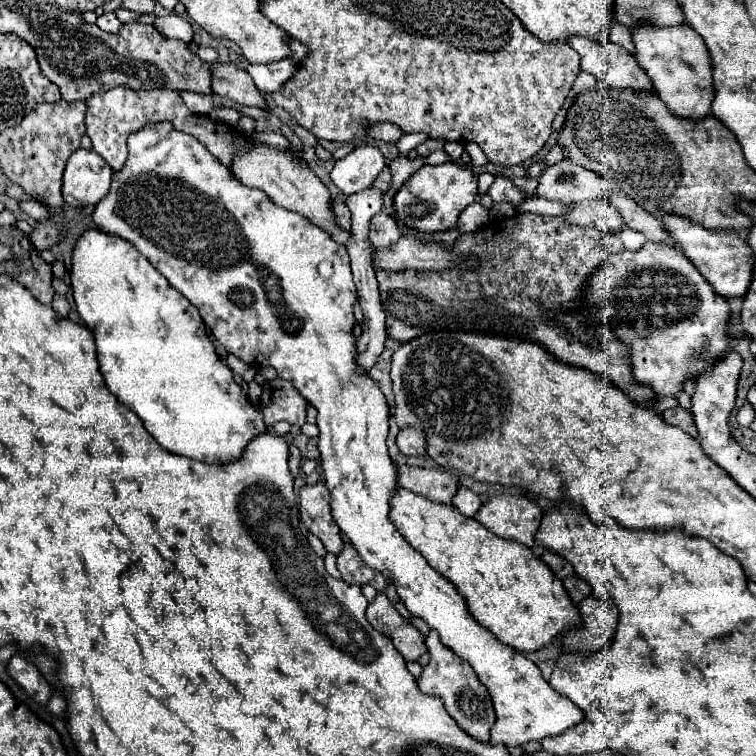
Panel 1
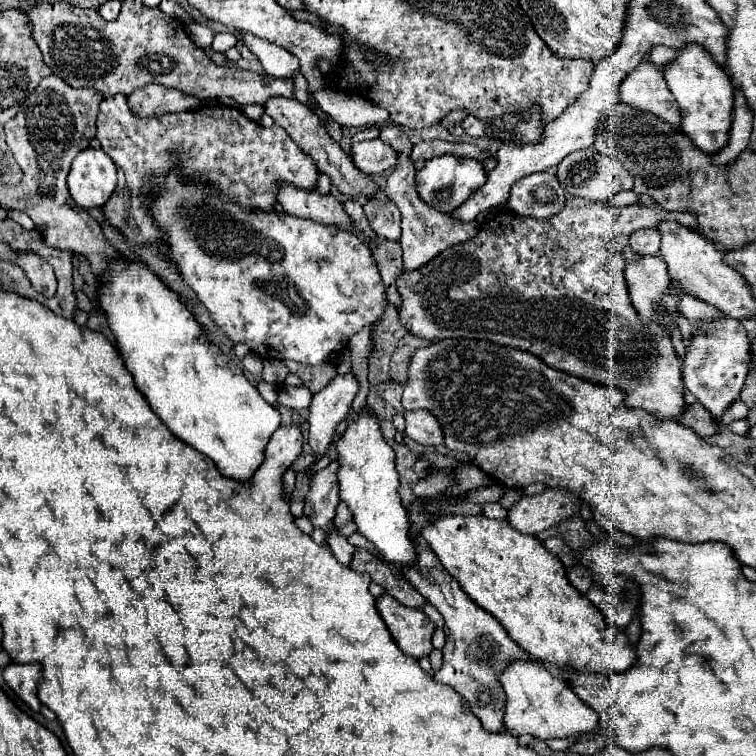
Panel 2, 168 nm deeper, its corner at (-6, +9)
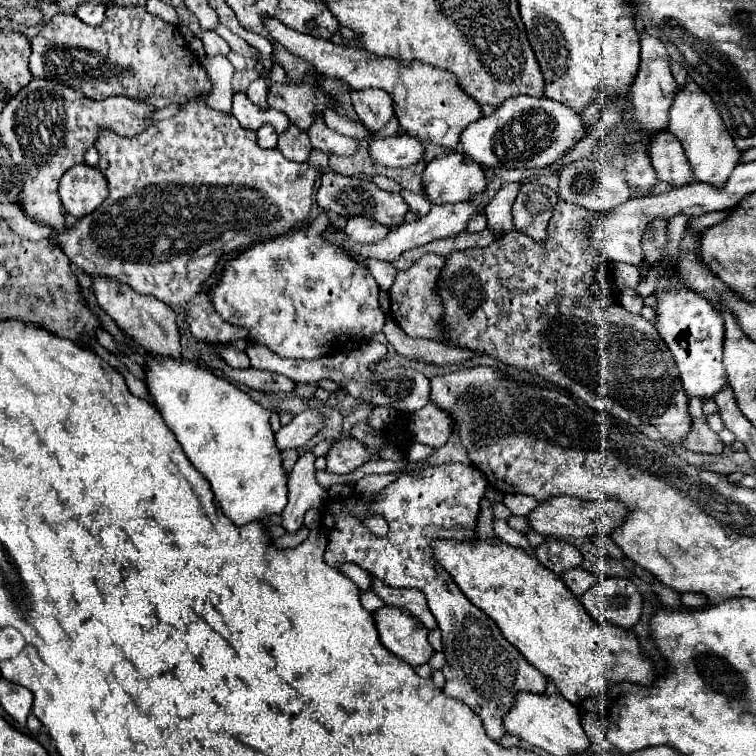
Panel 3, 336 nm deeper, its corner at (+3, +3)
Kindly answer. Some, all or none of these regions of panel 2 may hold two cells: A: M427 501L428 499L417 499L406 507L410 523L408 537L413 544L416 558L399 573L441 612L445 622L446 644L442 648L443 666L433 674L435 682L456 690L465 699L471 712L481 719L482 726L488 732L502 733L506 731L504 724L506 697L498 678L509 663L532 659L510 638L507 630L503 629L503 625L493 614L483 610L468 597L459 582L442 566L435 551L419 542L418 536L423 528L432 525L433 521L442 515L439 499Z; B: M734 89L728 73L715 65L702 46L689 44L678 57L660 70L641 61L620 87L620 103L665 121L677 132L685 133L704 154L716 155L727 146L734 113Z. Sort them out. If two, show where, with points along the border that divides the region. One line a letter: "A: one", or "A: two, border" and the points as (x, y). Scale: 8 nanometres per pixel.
A: one
B: two, border (661, 70), (668, 90), (678, 106), (681, 131)

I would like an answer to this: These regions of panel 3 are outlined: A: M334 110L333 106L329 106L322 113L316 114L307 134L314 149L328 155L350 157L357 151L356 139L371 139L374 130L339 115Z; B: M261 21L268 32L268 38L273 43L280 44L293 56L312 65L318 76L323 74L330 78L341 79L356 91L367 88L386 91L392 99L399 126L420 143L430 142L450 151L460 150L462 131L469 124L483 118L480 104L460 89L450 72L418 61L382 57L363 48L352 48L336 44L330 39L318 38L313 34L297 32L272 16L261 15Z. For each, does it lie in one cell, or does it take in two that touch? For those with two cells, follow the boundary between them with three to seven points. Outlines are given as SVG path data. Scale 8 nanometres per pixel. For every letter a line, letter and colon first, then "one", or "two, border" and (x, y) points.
A: two, border (320, 113), (323, 115), (323, 120), (334, 130), (355, 139)
B: one

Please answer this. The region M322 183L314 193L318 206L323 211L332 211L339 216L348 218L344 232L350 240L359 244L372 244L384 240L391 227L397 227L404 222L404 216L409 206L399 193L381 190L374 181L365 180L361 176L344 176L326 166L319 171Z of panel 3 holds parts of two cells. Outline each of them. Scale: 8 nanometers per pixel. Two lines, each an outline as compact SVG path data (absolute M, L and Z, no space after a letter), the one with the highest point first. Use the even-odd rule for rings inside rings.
M326 166L319 171L322 183L314 193L318 206L323 211L332 211L339 216L352 218L352 216L367 216L386 227L397 227L404 222L404 216L409 206L399 193L381 190L374 181L365 180L361 176L344 176Z
M352 216L347 220L343 231L350 240L359 244L372 244L384 240L391 229L367 216Z

